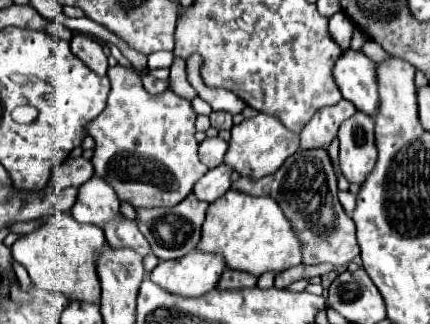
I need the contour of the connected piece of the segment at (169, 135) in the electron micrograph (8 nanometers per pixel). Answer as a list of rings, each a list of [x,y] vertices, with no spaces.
[[[121,65],[109,67],[107,77],[111,81],[107,105],[101,111],[101,115],[87,125],[89,135],[95,139],[95,149],[91,157],[95,173],[105,177],[113,185],[117,197],[121,201],[129,201],[133,207],[177,205],[193,191],[193,185],[209,171],[197,157],[199,143],[195,139],[195,111],[191,103],[175,95],[171,89],[167,89],[161,95],[149,95],[143,89],[141,77],[137,77],[137,73]]]

